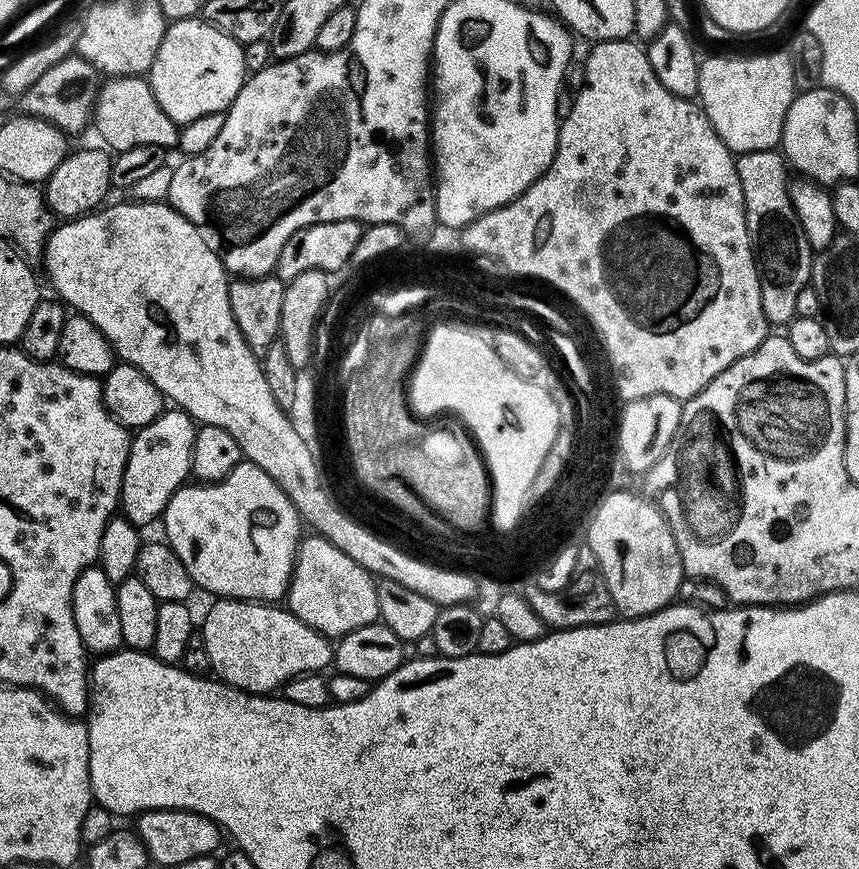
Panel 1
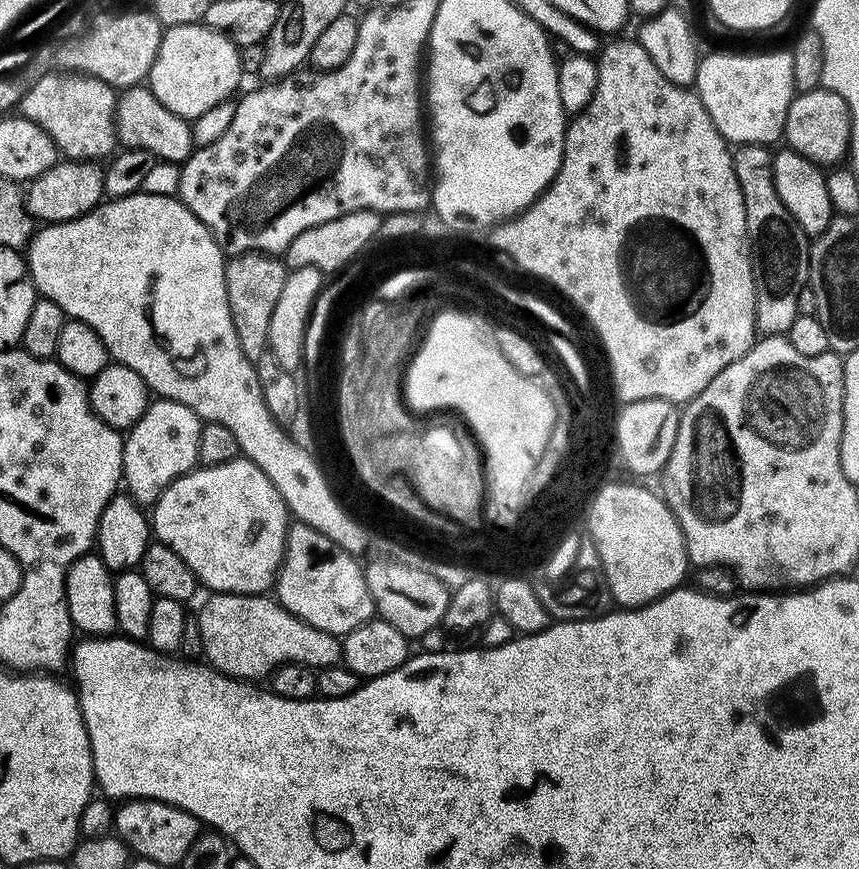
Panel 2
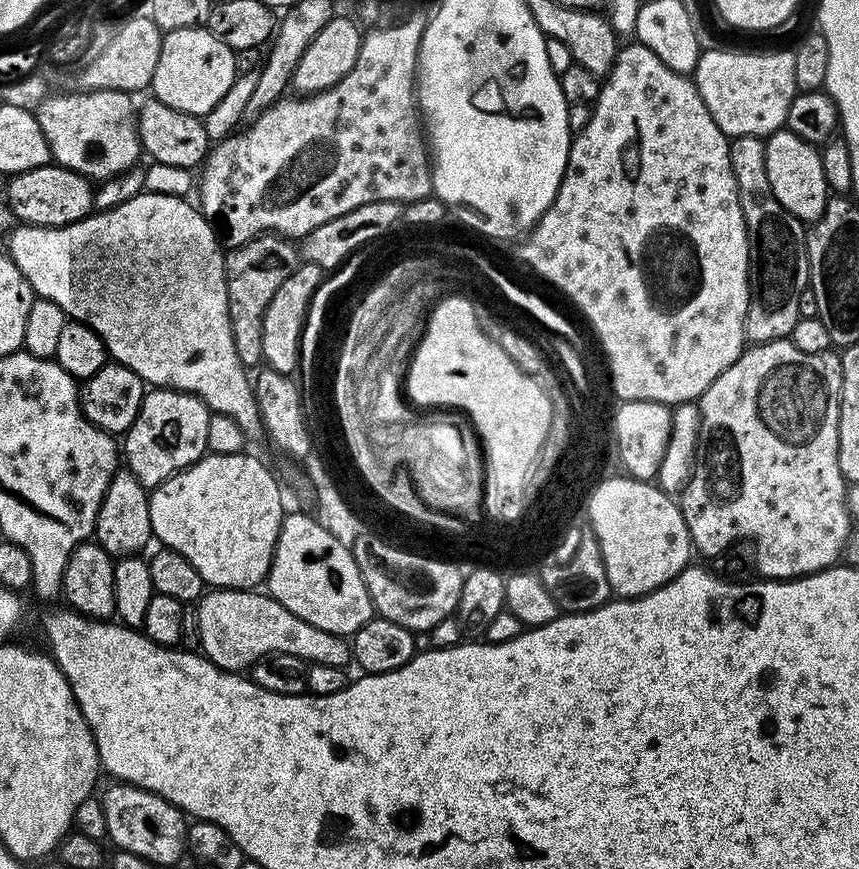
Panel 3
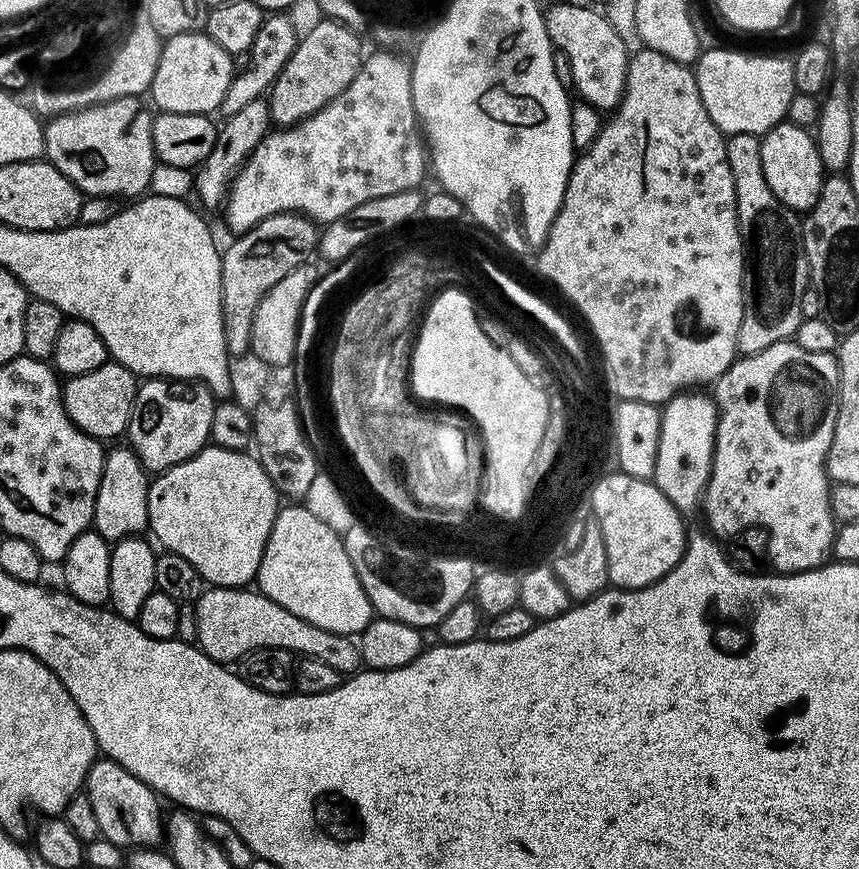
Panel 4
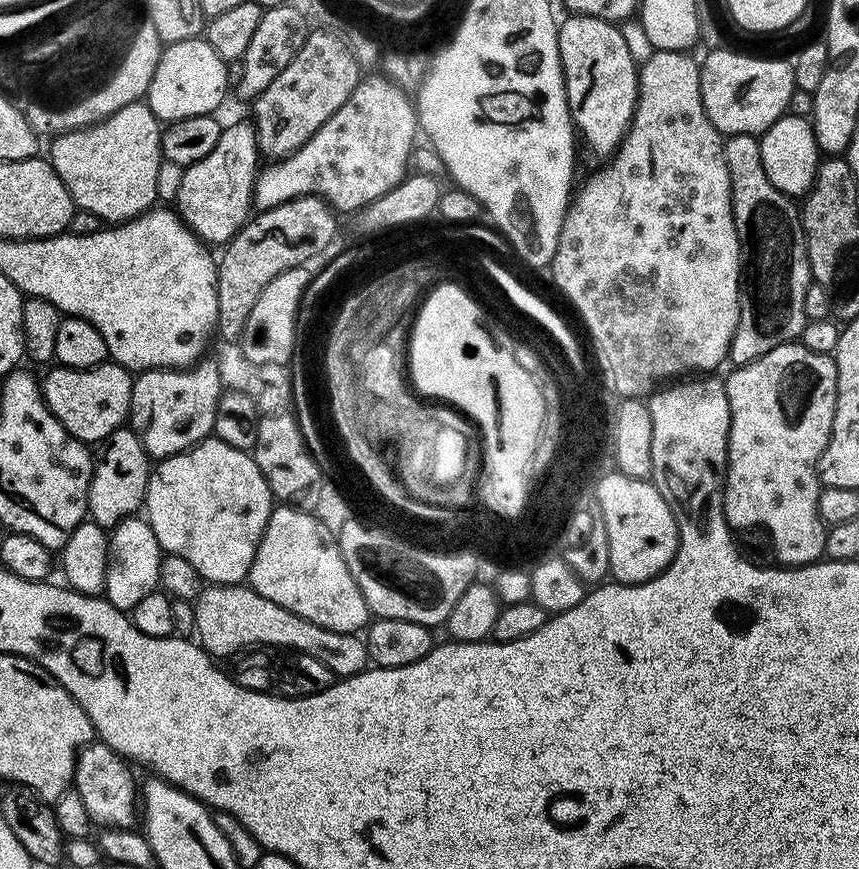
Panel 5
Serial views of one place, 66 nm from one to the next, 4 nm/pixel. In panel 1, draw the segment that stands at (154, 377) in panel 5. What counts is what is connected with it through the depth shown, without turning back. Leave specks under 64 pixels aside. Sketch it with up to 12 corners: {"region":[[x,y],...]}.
{"region":[[165,410],[131,437],[119,511],[163,517],[192,468],[197,425]]}

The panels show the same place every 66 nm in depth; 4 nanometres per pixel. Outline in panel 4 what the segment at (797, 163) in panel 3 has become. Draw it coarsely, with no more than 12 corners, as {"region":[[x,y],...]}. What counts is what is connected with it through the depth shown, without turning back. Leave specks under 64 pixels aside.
{"region":[[764,133],[762,174],[790,211],[809,212],[826,175],[815,135]]}

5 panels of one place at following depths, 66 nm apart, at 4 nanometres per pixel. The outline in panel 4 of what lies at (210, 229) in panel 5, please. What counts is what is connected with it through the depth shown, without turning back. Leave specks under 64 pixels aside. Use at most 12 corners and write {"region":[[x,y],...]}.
{"region":[[267,99],[227,117],[194,176],[194,196],[223,205],[270,131]]}

